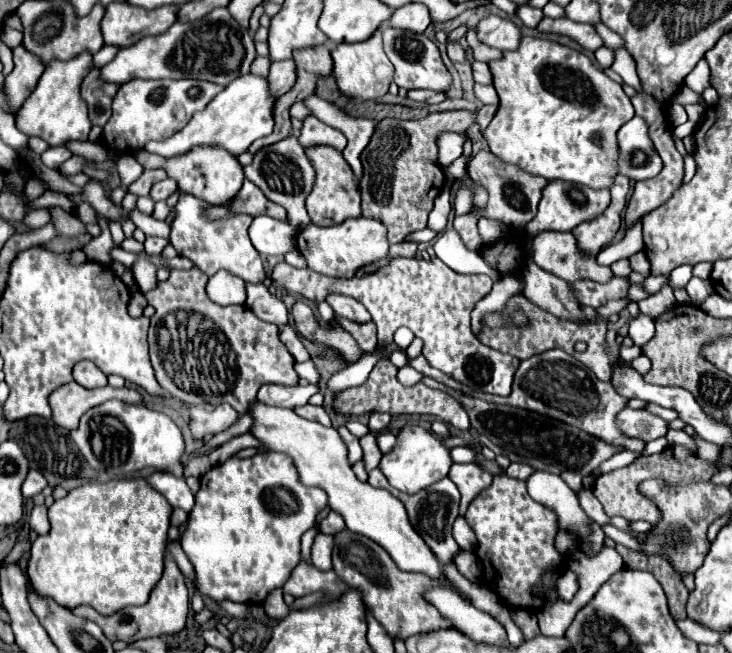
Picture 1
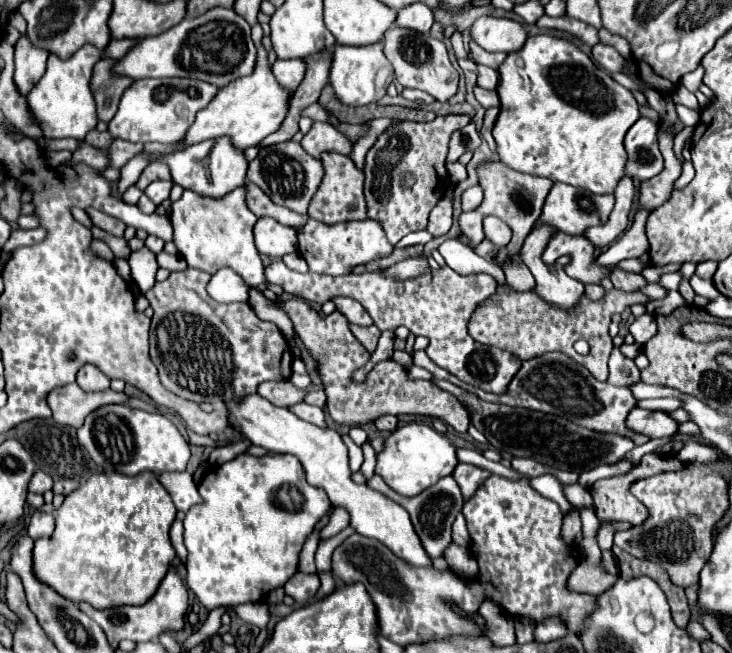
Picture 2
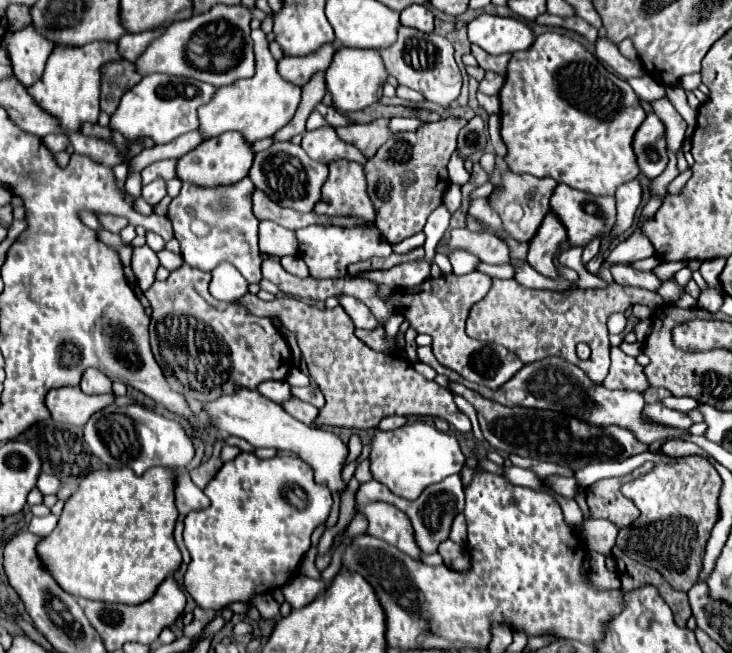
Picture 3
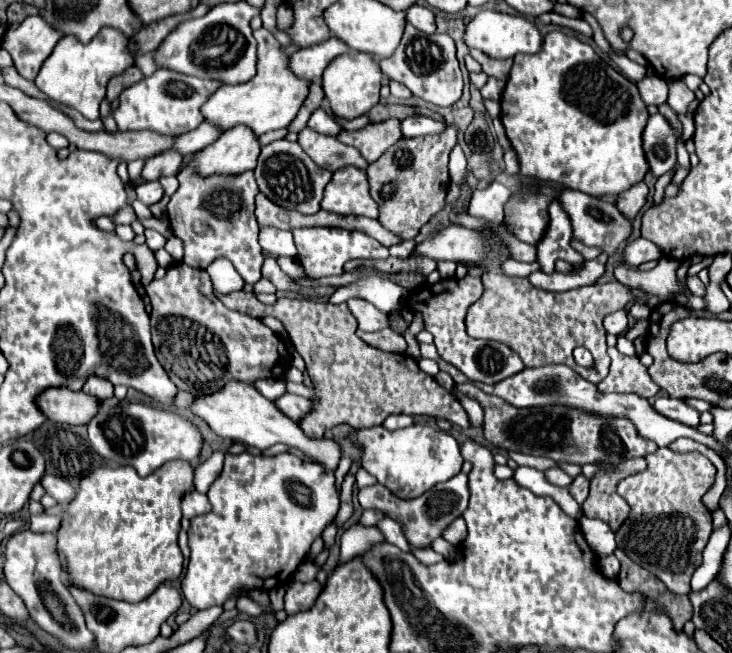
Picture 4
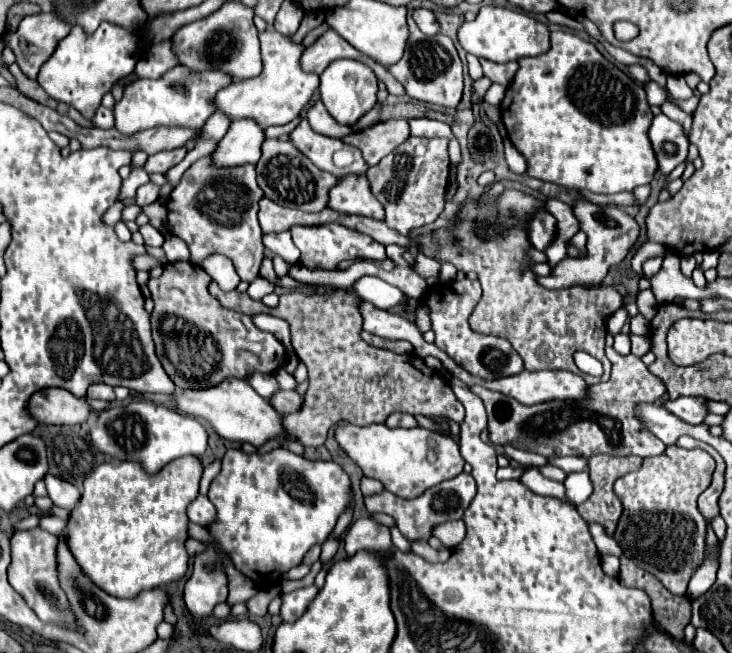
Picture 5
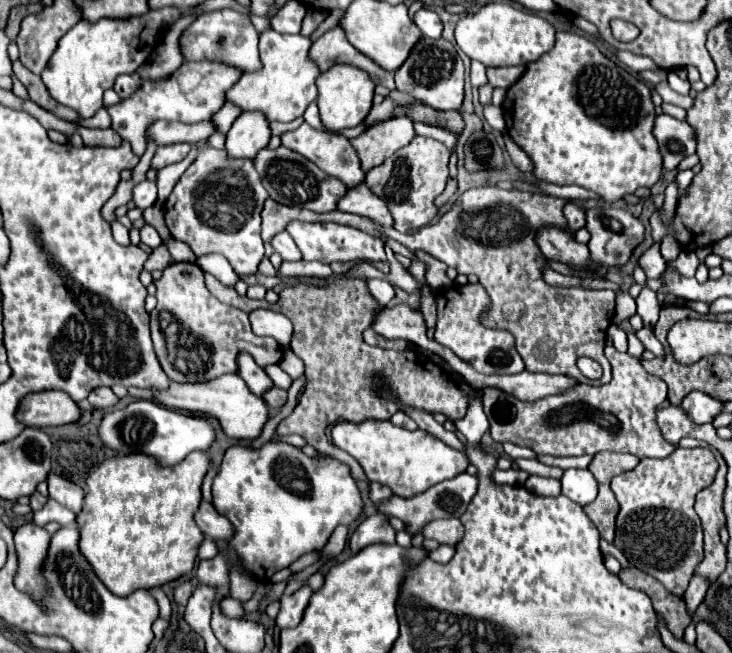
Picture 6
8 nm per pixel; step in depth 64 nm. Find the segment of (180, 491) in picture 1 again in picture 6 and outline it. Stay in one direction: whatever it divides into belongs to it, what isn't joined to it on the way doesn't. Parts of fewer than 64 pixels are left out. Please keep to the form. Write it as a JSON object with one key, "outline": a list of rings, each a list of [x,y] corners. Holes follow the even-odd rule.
{"outline":[[[206,500],[200,502],[200,508],[196,510],[194,520],[196,520],[198,528],[200,528],[206,536],[212,536],[212,538],[228,540],[228,538],[232,536],[232,532],[234,532],[234,530],[232,530],[232,524],[230,524],[224,516],[220,516],[220,514],[216,512],[216,508],[214,508],[210,502],[206,502]]]}

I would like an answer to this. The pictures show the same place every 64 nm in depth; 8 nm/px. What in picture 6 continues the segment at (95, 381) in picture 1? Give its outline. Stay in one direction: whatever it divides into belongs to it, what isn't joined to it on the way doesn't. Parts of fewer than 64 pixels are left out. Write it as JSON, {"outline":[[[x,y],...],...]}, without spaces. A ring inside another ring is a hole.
{"outline":[[[106,386],[94,388],[94,390],[90,392],[88,400],[90,400],[90,404],[94,404],[96,408],[112,408],[112,406],[118,402],[116,394],[114,394],[110,388],[106,388]]]}

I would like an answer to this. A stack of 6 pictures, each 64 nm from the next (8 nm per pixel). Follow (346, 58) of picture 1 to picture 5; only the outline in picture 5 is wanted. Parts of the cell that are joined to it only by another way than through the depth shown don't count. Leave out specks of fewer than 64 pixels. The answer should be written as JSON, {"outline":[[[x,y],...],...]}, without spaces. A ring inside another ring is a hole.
{"outline":[[[334,60],[324,74],[320,76],[320,100],[324,102],[330,116],[346,126],[352,126],[360,116],[364,116],[368,110],[372,110],[378,102],[378,78],[372,72],[370,66],[366,66],[360,60]]]}

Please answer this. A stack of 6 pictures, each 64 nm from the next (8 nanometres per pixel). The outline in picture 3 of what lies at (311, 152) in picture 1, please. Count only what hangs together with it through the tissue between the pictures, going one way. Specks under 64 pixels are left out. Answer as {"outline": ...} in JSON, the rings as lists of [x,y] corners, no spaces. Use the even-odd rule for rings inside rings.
{"outline":[[[336,160],[328,164],[328,168],[330,168],[330,174],[328,174],[328,180],[324,182],[322,198],[316,202],[314,212],[318,216],[352,216],[352,218],[362,218],[366,222],[374,220],[374,208],[366,194],[366,178],[364,178],[362,166],[348,160]]]}

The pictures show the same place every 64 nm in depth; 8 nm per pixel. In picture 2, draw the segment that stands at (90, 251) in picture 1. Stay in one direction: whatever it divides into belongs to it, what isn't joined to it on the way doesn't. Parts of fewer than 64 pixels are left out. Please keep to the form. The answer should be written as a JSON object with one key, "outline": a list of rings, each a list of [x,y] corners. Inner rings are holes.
{"outline":[[[92,240],[92,244],[90,244],[90,250],[92,250],[96,256],[104,258],[104,260],[114,260],[114,254],[112,254],[110,246],[108,246],[104,240]]]}

